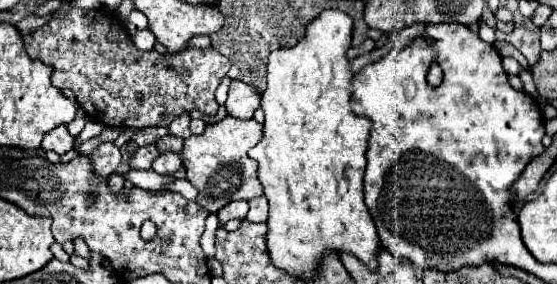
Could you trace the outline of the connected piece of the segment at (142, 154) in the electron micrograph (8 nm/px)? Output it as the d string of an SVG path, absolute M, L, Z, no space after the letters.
M155 144L141 146L141 148L137 148L135 154L131 154L129 166L131 166L131 168L139 168L139 170L147 170L147 168L151 168L153 160L157 158L157 154L159 154L159 152L157 152Z

